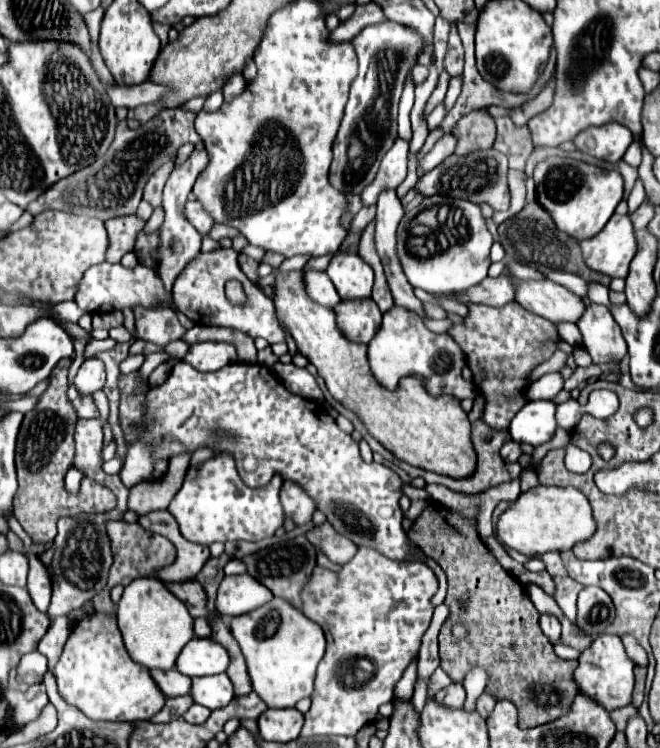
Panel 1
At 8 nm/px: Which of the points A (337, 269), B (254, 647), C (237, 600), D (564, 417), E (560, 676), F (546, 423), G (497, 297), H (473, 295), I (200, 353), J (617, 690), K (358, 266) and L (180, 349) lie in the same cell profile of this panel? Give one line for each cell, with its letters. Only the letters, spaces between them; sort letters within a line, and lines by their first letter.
A K
B
C
D
E
F
G H
I
J
L

